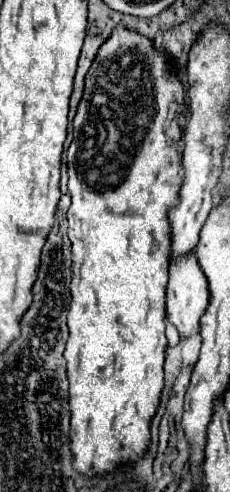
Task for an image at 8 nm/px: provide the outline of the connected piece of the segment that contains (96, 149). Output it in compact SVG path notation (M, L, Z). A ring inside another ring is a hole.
M116 26L116 30L112 30L112 34L106 38L106 42L98 48L98 54L96 58L92 60L92 66L84 78L84 92L82 92L82 98L78 102L78 108L76 108L76 116L74 116L74 138L72 138L72 144L68 148L68 174L70 174L70 180L68 180L68 192L72 196L72 204L70 204L70 210L68 210L68 236L70 236L70 242L72 242L72 284L70 284L70 292L72 292L72 302L70 302L70 310L68 310L68 328L70 328L70 338L68 338L68 344L66 344L66 350L64 350L64 358L66 358L66 368L68 368L68 380L70 380L70 412L72 412L72 426L70 426L70 438L72 438L72 454L74 454L74 468L86 476L98 476L98 474L104 474L108 470L114 470L118 464L126 464L130 460L136 460L144 454L146 446L148 446L148 438L150 438L150 418L154 416L156 408L158 408L158 402L160 402L160 392L162 392L162 386L164 386L164 352L166 352L166 334L164 334L164 294L166 294L166 314L170 318L170 322L178 328L180 336L192 336L198 332L198 320L200 316L204 314L206 306L208 306L208 282L206 282L206 276L204 272L200 270L200 264L194 256L194 250L192 254L184 254L184 258L180 258L180 262L168 262L168 250L172 248L172 228L170 228L170 222L168 222L168 214L174 206L180 204L180 186L184 182L184 166L182 166L182 154L178 150L178 142L182 140L184 136L184 130L182 130L182 116L184 116L184 110L186 110L186 82L184 78L174 70L170 58L166 58L166 52L162 52L160 48L154 46L154 42L150 38L144 38L140 34L136 34L136 30L128 30L126 26Z

